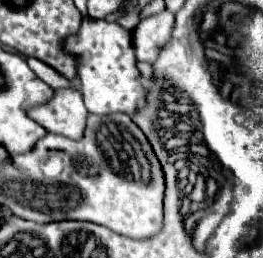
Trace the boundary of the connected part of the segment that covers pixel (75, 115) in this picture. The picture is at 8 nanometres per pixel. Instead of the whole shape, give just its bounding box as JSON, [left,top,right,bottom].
[26,89,88,139]

